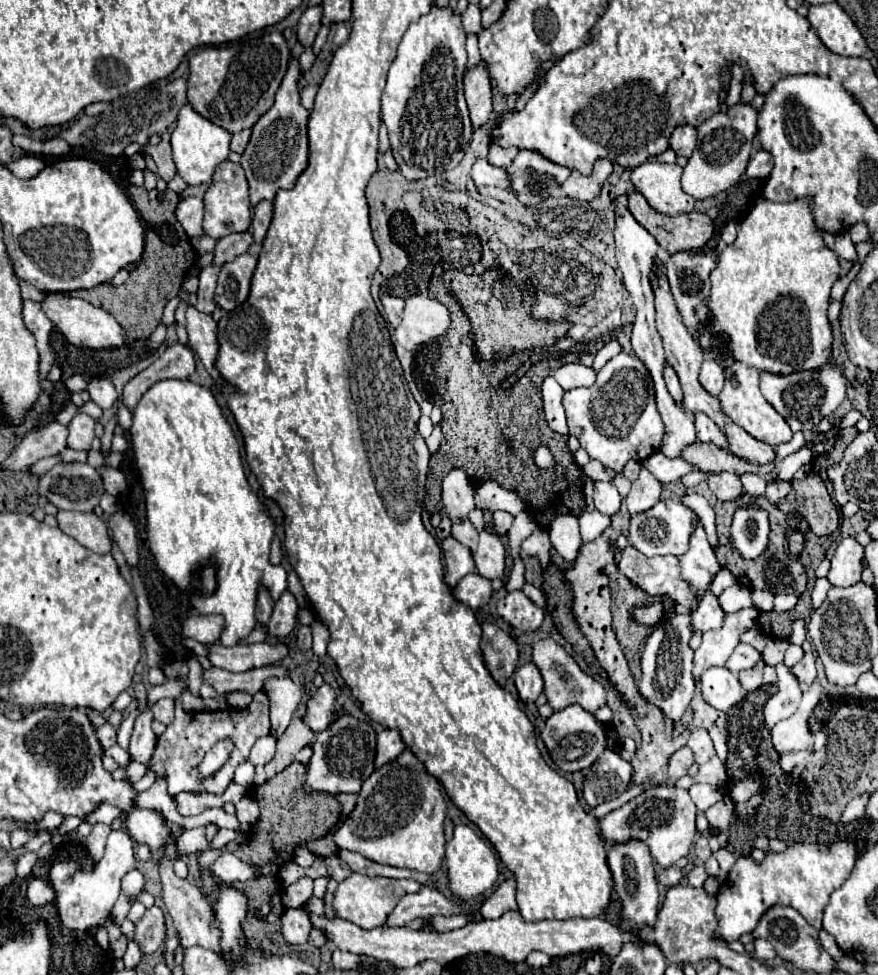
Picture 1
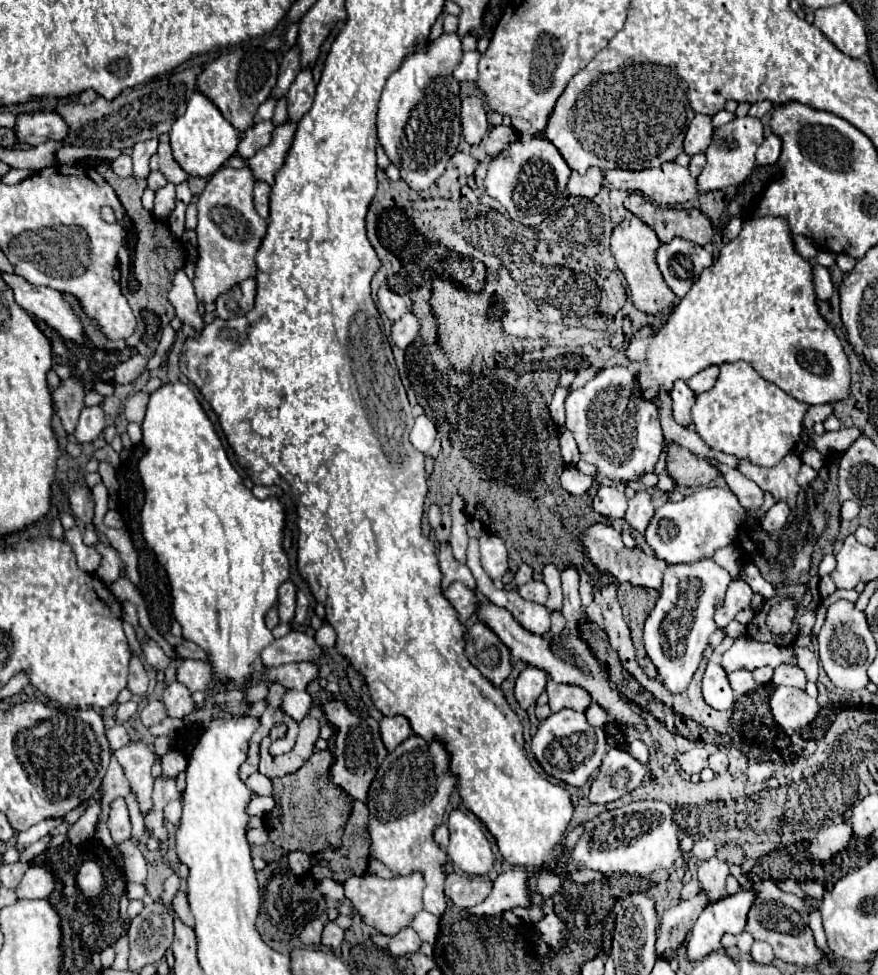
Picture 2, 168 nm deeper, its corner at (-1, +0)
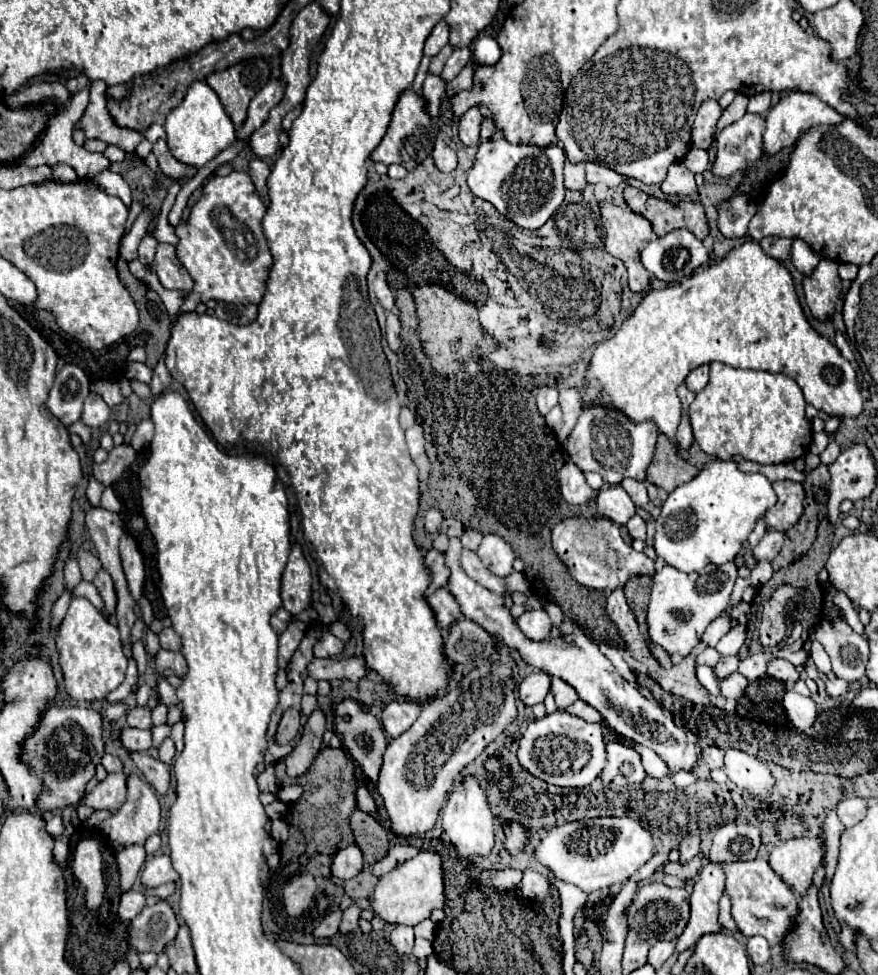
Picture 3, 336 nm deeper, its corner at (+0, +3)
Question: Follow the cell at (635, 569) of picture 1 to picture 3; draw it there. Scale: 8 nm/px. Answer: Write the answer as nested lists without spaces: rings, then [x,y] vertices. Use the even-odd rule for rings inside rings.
[[[571,517],[561,521],[553,529],[553,549],[559,559],[567,565],[571,577],[591,589],[615,591],[623,587],[635,575],[653,575],[655,561],[645,553],[637,553],[631,545],[621,539],[619,527],[609,519],[583,519]]]

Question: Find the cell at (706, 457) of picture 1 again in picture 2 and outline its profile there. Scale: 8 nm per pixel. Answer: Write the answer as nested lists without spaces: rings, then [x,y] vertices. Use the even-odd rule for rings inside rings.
[[[668,444],[666,470],[680,486],[708,486],[720,478],[720,470],[714,464],[678,444]]]

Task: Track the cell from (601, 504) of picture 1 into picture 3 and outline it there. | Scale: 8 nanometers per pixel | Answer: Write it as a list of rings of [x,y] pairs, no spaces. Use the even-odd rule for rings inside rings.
[[[603,485],[597,495],[597,513],[617,525],[625,525],[637,511],[621,485]]]

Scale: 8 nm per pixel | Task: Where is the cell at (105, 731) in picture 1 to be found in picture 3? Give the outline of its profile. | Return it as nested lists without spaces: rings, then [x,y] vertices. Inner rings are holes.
[[[125,727],[121,731],[121,743],[129,751],[149,751],[151,749],[151,731],[149,729],[133,729]]]

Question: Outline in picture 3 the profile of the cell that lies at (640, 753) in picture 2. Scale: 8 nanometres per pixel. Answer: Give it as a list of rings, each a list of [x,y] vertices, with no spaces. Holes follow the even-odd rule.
[[[635,745],[635,751],[641,755],[641,759],[643,759],[643,767],[645,767],[645,771],[647,771],[647,775],[649,775],[649,777],[663,779],[663,777],[669,773],[669,769],[667,769],[665,761],[663,761],[655,751],[651,751],[649,747]]]

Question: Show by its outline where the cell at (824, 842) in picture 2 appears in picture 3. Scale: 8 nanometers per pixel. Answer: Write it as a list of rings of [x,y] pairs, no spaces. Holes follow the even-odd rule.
[[[819,837],[789,839],[769,855],[771,869],[799,895],[803,895],[823,859],[823,841]]]

